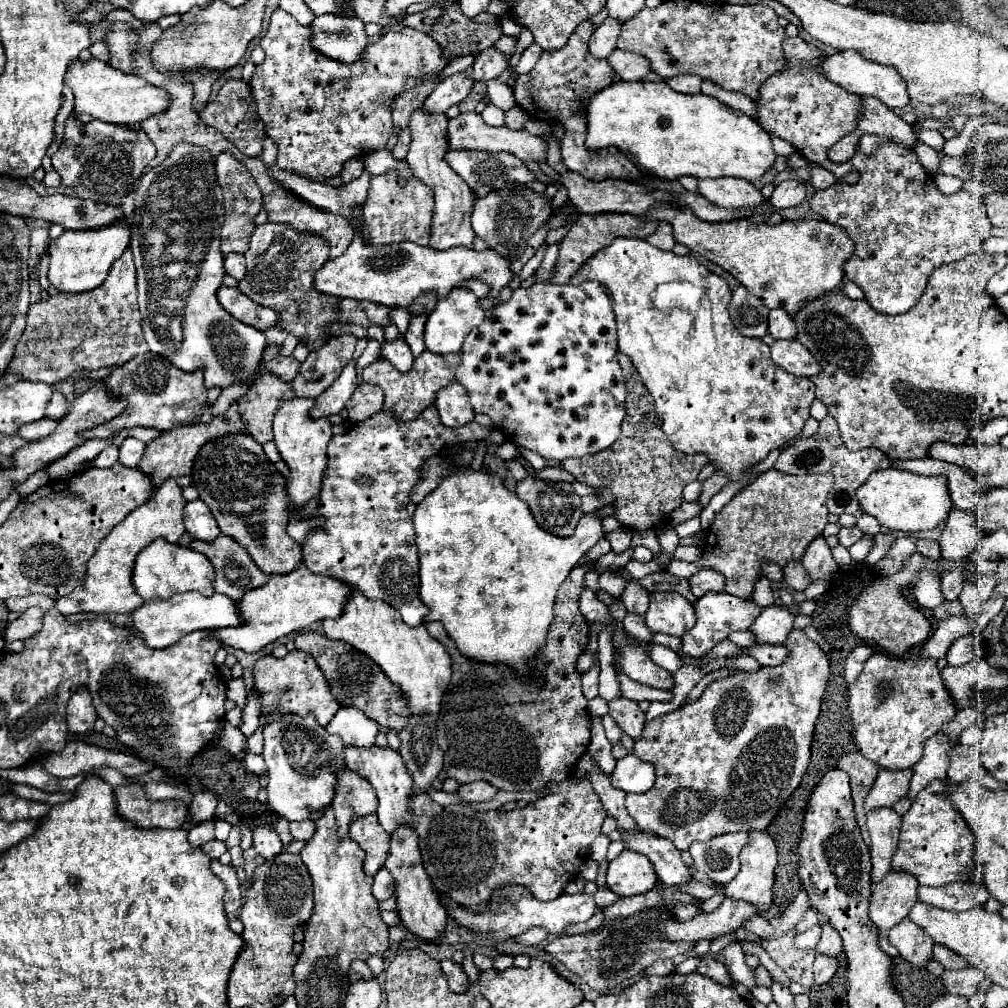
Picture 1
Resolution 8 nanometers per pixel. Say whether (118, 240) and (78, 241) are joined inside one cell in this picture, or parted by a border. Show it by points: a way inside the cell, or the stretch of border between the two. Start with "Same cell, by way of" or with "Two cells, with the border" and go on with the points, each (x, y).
Same cell, by way of (98, 240)

